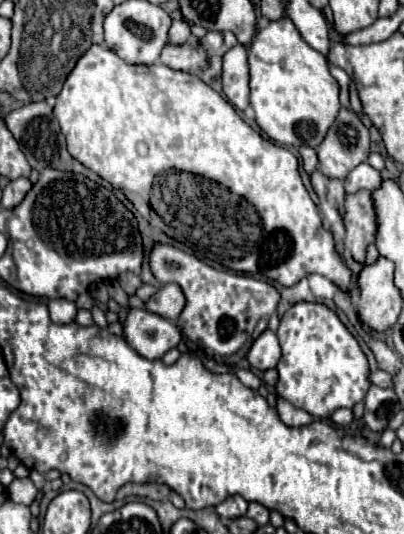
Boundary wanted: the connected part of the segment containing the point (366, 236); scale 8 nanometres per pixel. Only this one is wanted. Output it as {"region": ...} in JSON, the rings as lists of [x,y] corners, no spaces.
{"region":[[[358,191],[346,197],[346,237],[344,245],[352,253],[354,261],[364,263],[366,247],[374,243],[376,237],[376,211],[370,191]]]}

